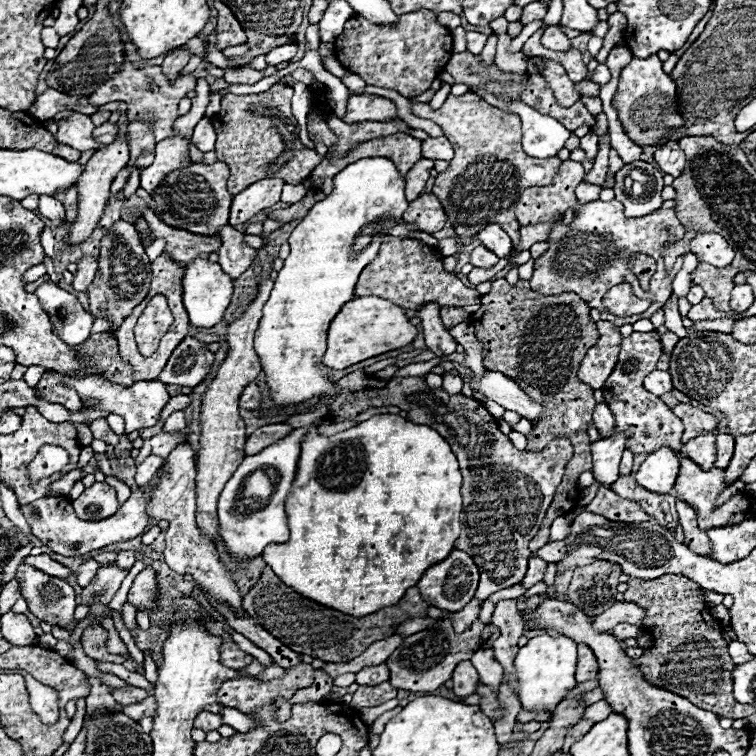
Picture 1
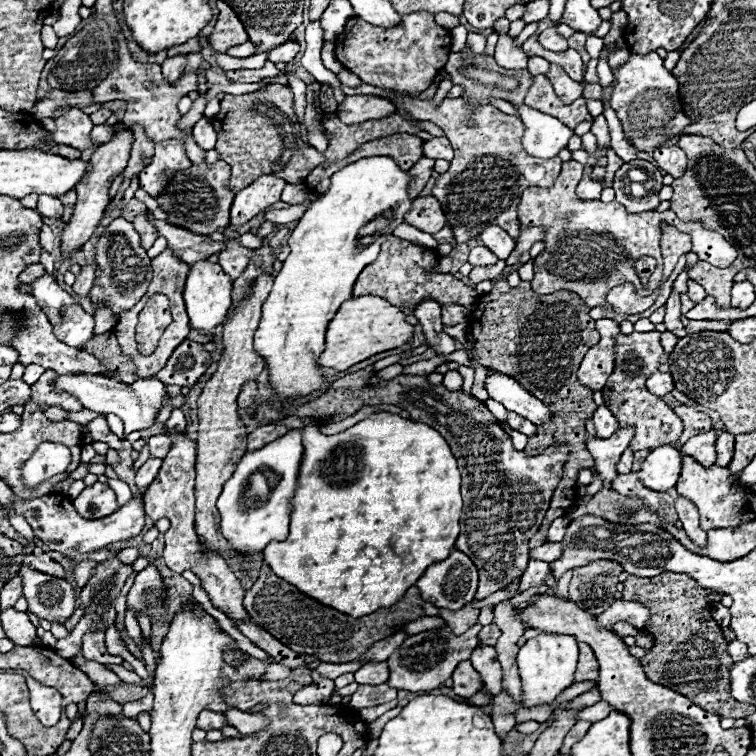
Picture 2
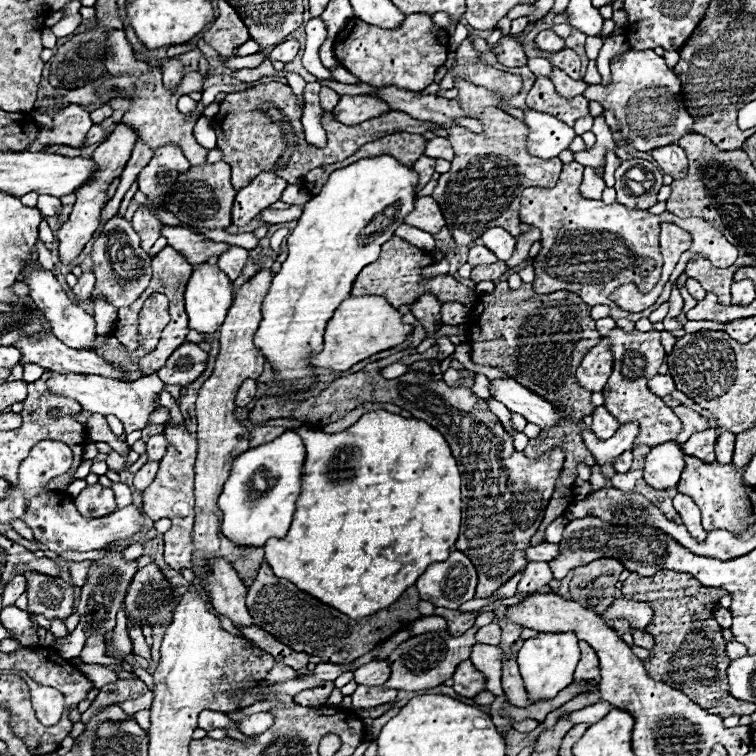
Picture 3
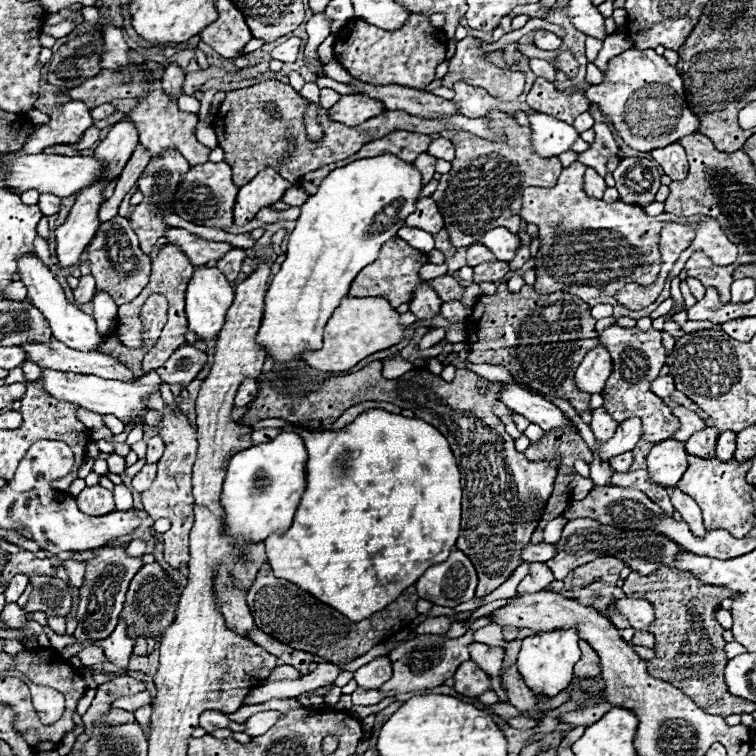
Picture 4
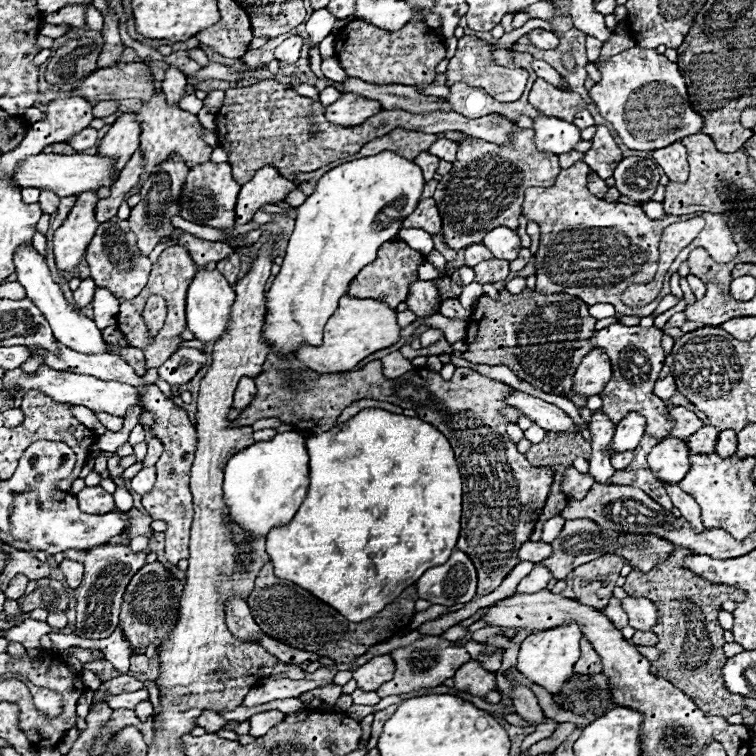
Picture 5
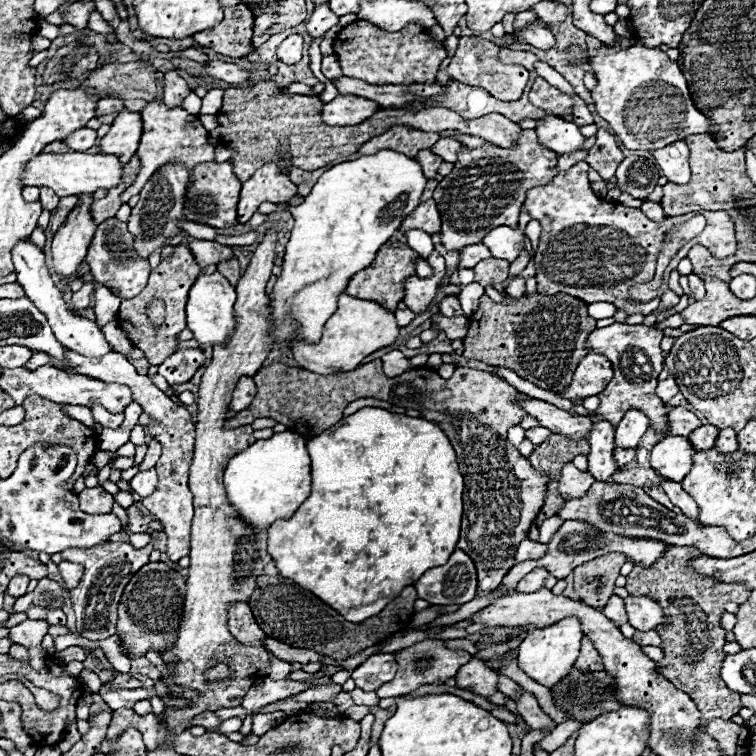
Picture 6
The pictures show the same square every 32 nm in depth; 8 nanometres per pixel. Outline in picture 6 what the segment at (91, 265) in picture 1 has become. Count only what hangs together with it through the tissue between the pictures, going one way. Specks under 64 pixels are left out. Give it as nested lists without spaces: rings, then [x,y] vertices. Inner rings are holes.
[[[84,282],[84,284],[82,284],[82,288],[80,288],[78,292],[74,292],[74,296],[72,296],[72,302],[74,302],[72,310],[74,310],[74,312],[82,312],[84,308],[88,308],[92,292],[94,292],[94,284]]]

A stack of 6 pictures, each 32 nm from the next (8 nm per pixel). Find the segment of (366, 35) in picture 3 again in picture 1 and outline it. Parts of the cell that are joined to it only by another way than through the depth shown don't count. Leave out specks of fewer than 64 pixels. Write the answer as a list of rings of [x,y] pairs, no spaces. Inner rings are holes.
[[[414,10],[402,14],[396,24],[378,26],[362,16],[352,16],[344,24],[344,32],[336,38],[336,58],[352,74],[358,74],[370,86],[390,88],[406,98],[416,98],[430,88],[452,56],[452,34],[438,24],[430,10]]]

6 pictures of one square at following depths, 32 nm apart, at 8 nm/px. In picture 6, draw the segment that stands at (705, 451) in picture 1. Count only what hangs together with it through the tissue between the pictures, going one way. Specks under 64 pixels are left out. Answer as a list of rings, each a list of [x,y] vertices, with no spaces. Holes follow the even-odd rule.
[[[706,424],[706,426],[700,426],[698,430],[694,430],[688,436],[688,440],[692,440],[692,448],[696,448],[696,452],[700,452],[700,450],[712,448],[716,442],[716,436],[718,436],[718,428],[712,424]]]

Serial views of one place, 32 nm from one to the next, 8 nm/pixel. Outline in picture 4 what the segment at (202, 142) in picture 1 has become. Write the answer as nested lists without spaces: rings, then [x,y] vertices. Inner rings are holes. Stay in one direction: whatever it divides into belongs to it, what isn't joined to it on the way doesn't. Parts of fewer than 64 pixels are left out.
[[[199,121],[197,124],[196,137],[203,145],[210,149],[218,146],[214,128],[207,126],[203,121]]]

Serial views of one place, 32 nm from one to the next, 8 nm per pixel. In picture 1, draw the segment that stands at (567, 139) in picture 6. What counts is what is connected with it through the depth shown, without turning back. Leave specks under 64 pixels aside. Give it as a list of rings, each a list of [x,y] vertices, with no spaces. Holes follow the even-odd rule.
[[[496,96],[496,98],[504,100],[510,112],[522,118],[522,146],[528,156],[552,158],[558,154],[560,148],[564,148],[564,142],[568,140],[570,130],[566,130],[558,120],[544,116],[510,96]]]

